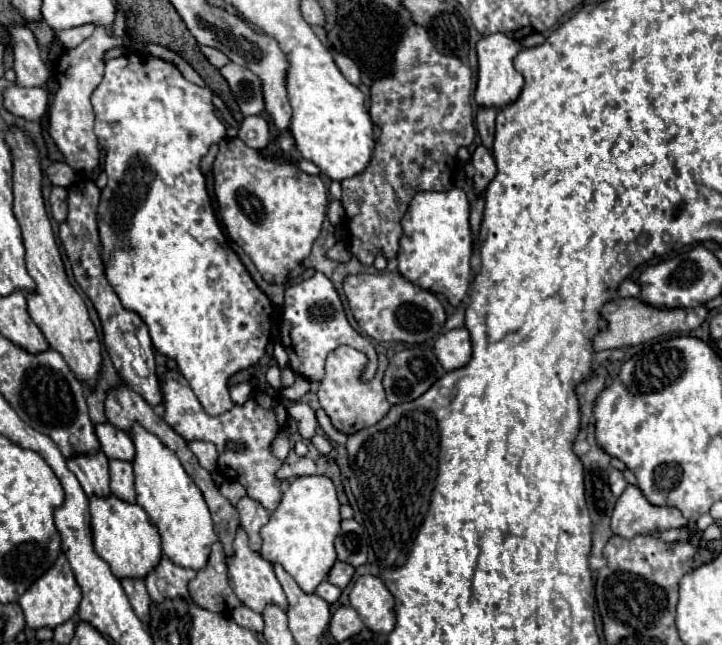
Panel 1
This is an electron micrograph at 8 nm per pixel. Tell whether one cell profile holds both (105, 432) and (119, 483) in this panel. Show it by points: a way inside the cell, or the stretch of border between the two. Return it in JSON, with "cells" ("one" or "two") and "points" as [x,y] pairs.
{"cells":"two","points":[[109,460],[117,459],[120,461],[127,461],[128,463],[132,464]]}

